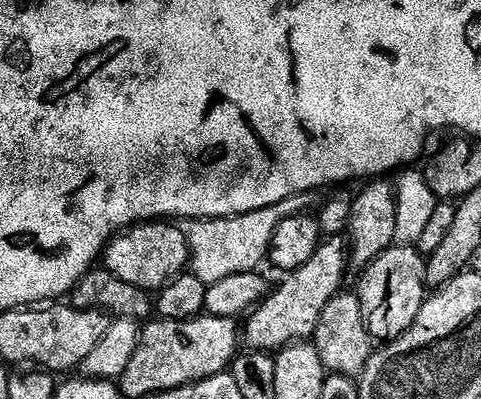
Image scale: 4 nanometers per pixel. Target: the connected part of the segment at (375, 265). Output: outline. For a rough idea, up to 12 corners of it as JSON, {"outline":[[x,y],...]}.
{"outline":[[395,243],[356,292],[375,342],[412,327],[428,296],[427,258]]}

